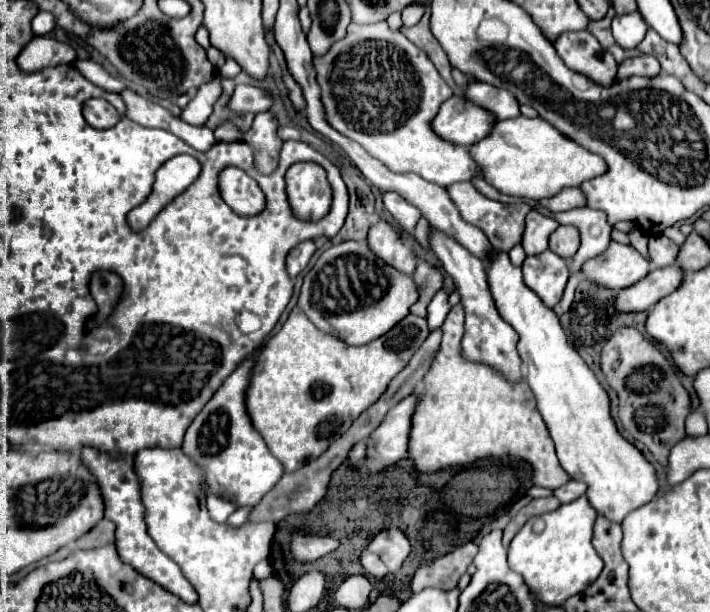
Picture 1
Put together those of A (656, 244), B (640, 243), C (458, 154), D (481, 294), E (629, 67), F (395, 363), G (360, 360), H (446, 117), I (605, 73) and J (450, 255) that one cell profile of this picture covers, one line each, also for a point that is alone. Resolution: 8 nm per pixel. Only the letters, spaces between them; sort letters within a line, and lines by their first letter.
A
B
C
D J
E
F G
H
I

